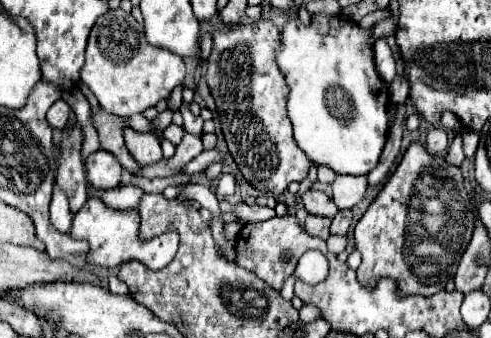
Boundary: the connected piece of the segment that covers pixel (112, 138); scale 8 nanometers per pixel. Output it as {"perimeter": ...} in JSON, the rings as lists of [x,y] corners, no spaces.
{"perimeter":[[[91,108],[91,122],[93,122],[93,126],[99,134],[99,142],[101,142],[103,150],[109,150],[111,154],[115,154],[125,170],[129,170],[129,172],[141,170],[141,166],[131,158],[131,154],[125,148],[123,130],[132,128],[137,131],[144,129],[144,131],[150,132],[152,121],[143,118],[143,114],[119,118],[119,116],[113,116],[113,114],[105,112],[103,108],[99,108],[99,110]]]}

